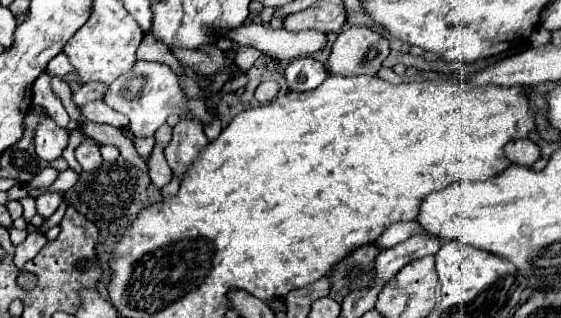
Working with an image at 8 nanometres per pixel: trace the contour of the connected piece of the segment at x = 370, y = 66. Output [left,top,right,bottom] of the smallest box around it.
[329,26,385,76]

